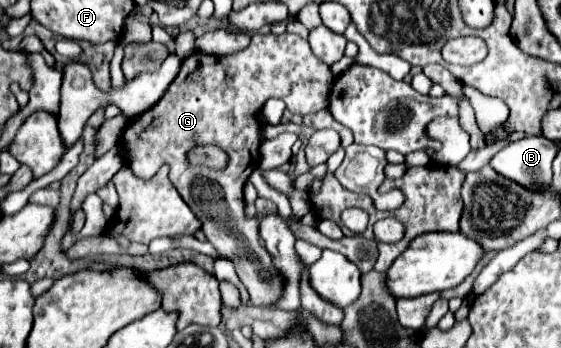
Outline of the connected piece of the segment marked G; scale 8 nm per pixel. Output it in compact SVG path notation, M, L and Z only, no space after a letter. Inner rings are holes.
M282 33L282 35L255 34L252 36L246 51L228 55L228 57L214 57L206 53L194 53L190 55L178 73L178 77L172 81L164 97L144 111L138 119L132 119L128 127L124 129L120 137L120 147L122 147L122 157L124 163L133 173L142 179L148 180L166 163L170 165L170 181L180 193L180 197L186 201L186 205L192 209L192 213L200 219L202 231L212 243L212 247L218 251L222 259L228 259L240 281L250 293L250 301L256 307L272 307L276 299L280 299L280 291L284 291L284 283L280 283L280 275L276 275L276 267L272 267L272 257L268 251L258 243L258 219L256 217L246 217L244 211L244 183L252 175L254 169L260 165L260 123L258 123L258 111L270 97L283 99L286 108L294 115L308 115L308 113L318 113L328 107L328 97L320 97L320 93L328 93L332 89L334 75L326 63L322 63L310 49L306 39L300 39L298 35L292 33ZM204 141L214 141L220 145L228 155L230 163L224 171L212 171L204 165L190 167L184 159L184 153L194 145L194 143L204 143Z

